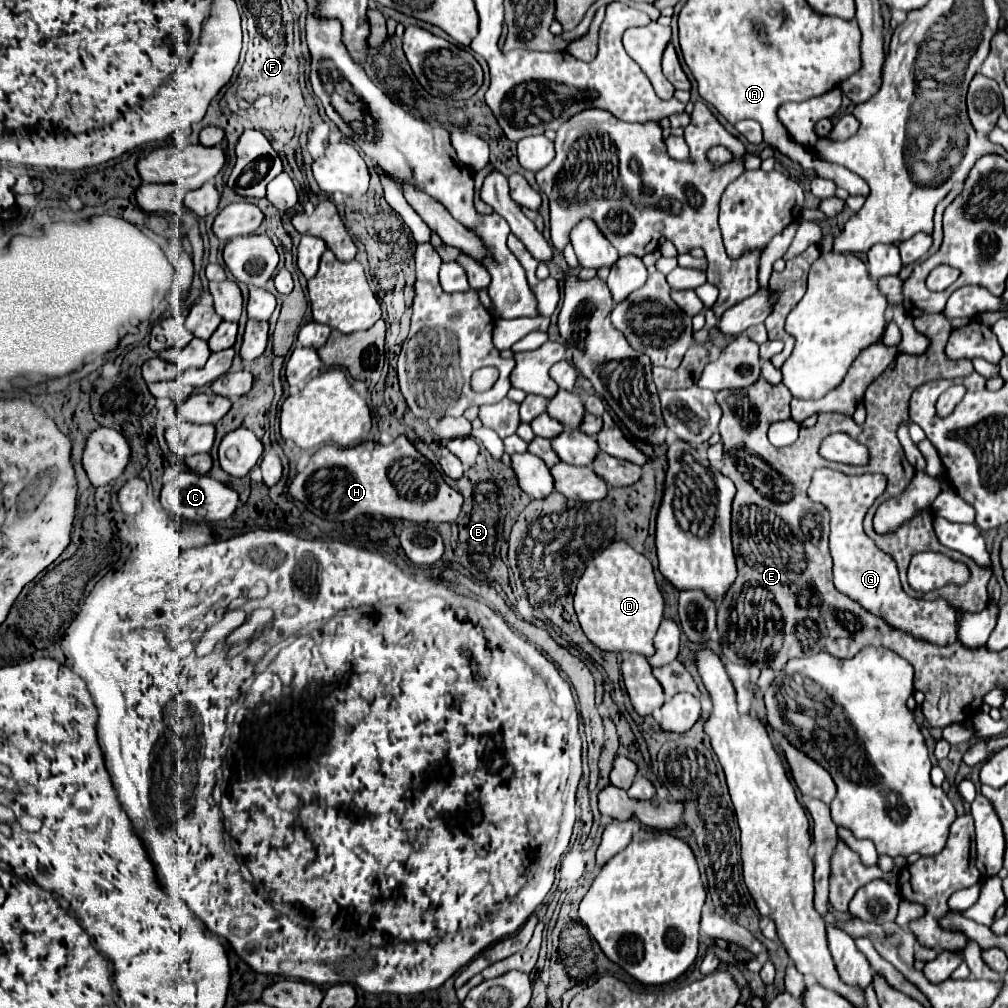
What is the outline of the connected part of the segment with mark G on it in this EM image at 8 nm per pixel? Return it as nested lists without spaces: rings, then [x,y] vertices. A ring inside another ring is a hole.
[[[820,468],[814,472],[812,484],[808,488],[808,498],[812,502],[822,502],[830,512],[830,552],[834,558],[834,586],[862,604],[868,612],[884,618],[898,630],[914,634],[918,638],[930,640],[932,644],[946,646],[956,640],[956,614],[954,608],[944,600],[916,600],[910,598],[900,584],[896,562],[884,554],[862,530],[862,520],[866,510],[884,492],[886,476],[882,474],[862,474],[846,476],[836,470]]]

